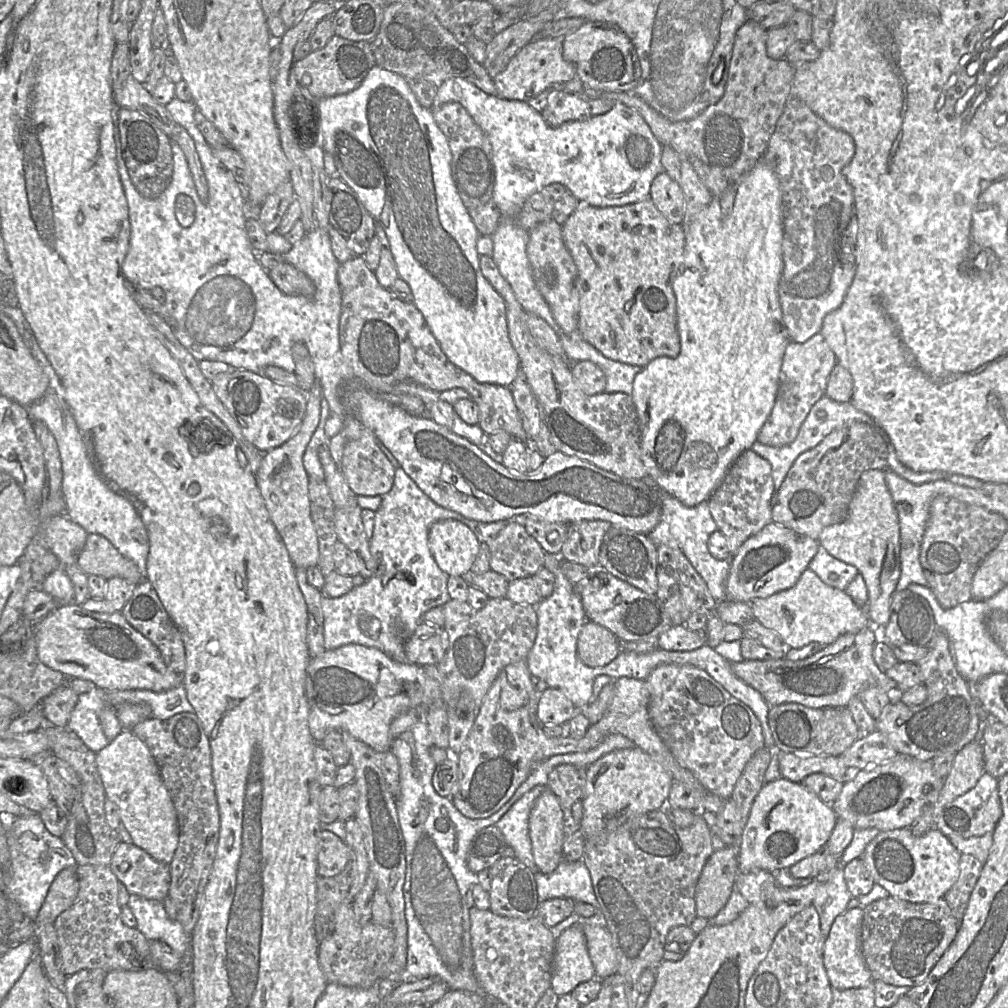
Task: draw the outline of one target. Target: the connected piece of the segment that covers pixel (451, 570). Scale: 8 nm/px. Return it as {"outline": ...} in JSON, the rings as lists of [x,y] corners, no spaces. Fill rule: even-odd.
{"outline":[[[454,519],[435,522],[428,533],[430,552],[438,567],[449,576],[469,573],[481,545],[469,527]]]}

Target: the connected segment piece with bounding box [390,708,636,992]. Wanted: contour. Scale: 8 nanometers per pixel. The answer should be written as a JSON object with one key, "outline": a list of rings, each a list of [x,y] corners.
{"outline":[[[414,708],[402,713],[391,724],[391,733],[393,742],[390,751],[396,756],[400,765],[400,789],[396,797],[396,808],[404,838],[406,855],[403,896],[407,922],[407,964],[406,978],[404,980],[438,977],[448,985],[450,990],[482,992],[474,974],[470,909],[466,903],[468,889],[478,882],[478,875],[469,870],[466,862],[471,841],[479,831],[489,826],[494,826],[525,793],[537,786],[547,787],[548,775],[555,767],[562,764],[588,767],[612,751],[632,748],[636,744],[625,736],[615,733],[608,735],[600,744],[588,751],[559,754],[542,760],[535,764],[527,779],[518,787],[511,799],[497,812],[487,818],[470,819],[458,811],[451,798],[439,795],[433,787],[432,777],[437,764],[430,754],[430,749],[434,746],[434,742],[426,721],[426,710],[424,708]]]}

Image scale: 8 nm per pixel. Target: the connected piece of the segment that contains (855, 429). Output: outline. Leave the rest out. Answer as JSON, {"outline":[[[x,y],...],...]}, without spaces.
{"outline":[[[850,422],[835,429],[817,446],[802,453],[795,460],[778,491],[777,501],[771,512],[772,521],[818,541],[820,533],[825,527],[840,523],[846,518],[861,474],[869,469],[885,470],[887,457],[888,448],[885,440],[869,424]]]}

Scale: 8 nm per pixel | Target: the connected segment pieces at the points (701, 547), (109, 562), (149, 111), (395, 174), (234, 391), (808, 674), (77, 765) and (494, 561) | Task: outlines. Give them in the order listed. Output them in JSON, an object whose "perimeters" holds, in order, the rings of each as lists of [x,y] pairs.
{"perimeters":[[[[651,476],[641,479],[651,490],[657,492],[661,503],[659,523],[648,534],[648,537],[658,546],[667,545],[679,548],[690,561],[694,569],[705,581],[711,595],[719,603],[726,601],[726,582],[730,570],[729,560],[715,559],[708,550],[709,536],[718,530],[711,515],[708,501],[703,501],[694,507],[685,506],[677,498],[660,489]]],[[[88,534],[76,563],[86,574],[101,576],[106,580],[120,577],[134,584],[138,584],[142,580],[135,563],[123,556],[108,539],[100,534]]],[[[129,76],[118,90],[113,91],[113,101],[120,108],[132,109],[148,116],[152,122],[154,122],[169,136],[171,140],[174,140],[178,143],[186,157],[197,193],[202,201],[207,201],[209,197],[209,187],[201,165],[199,155],[196,151],[194,140],[187,132],[187,130],[173,119],[166,106],[158,103],[153,98],[152,94],[132,76]]],[[[376,64],[368,72],[362,83],[353,91],[319,100],[317,102],[317,114],[313,118],[312,124],[316,128],[319,128],[320,125],[323,150],[333,157],[338,178],[358,195],[368,213],[376,221],[377,226],[383,229],[390,244],[399,278],[409,285],[413,295],[412,303],[423,315],[447,358],[480,383],[510,387],[520,371],[520,360],[509,338],[505,303],[480,270],[480,255],[476,249],[479,233],[454,184],[451,174],[451,151],[445,135],[435,123],[432,110],[419,104],[403,77]]],[[[244,369],[222,372],[212,380],[212,386],[245,438],[263,453],[287,442],[298,431],[304,419],[307,392],[275,382],[262,372]]],[[[871,625],[859,632],[844,633],[816,654],[798,661],[785,658],[777,660],[743,660],[732,663],[733,673],[756,689],[770,708],[797,703],[809,708],[846,707],[849,700],[867,687],[876,687],[887,694],[897,694],[897,684],[887,677],[873,659],[876,643]]],[[[55,744],[53,749],[37,755],[37,766],[45,775],[53,803],[62,811],[67,820],[66,829],[60,837],[73,855],[77,865],[109,866],[112,856],[121,843],[120,836],[112,829],[105,818],[105,792],[95,762],[96,753],[87,747],[66,747]]],[[[509,521],[492,540],[486,543],[490,552],[490,570],[504,576],[508,581],[532,577],[544,567],[546,552],[539,543],[529,535],[524,525]]]]}

